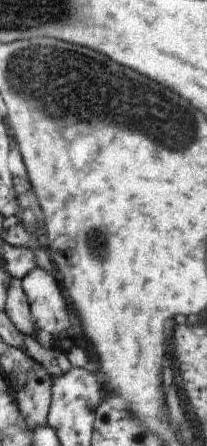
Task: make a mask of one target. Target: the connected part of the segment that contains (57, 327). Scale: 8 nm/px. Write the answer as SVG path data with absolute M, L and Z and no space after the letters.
M37 266L21 281L34 323L34 337L45 349L53 349L53 351L67 354L77 344L77 339L81 337L81 331L73 327L73 321L71 321L71 315L67 309L67 301L61 293L56 279L49 271Z

